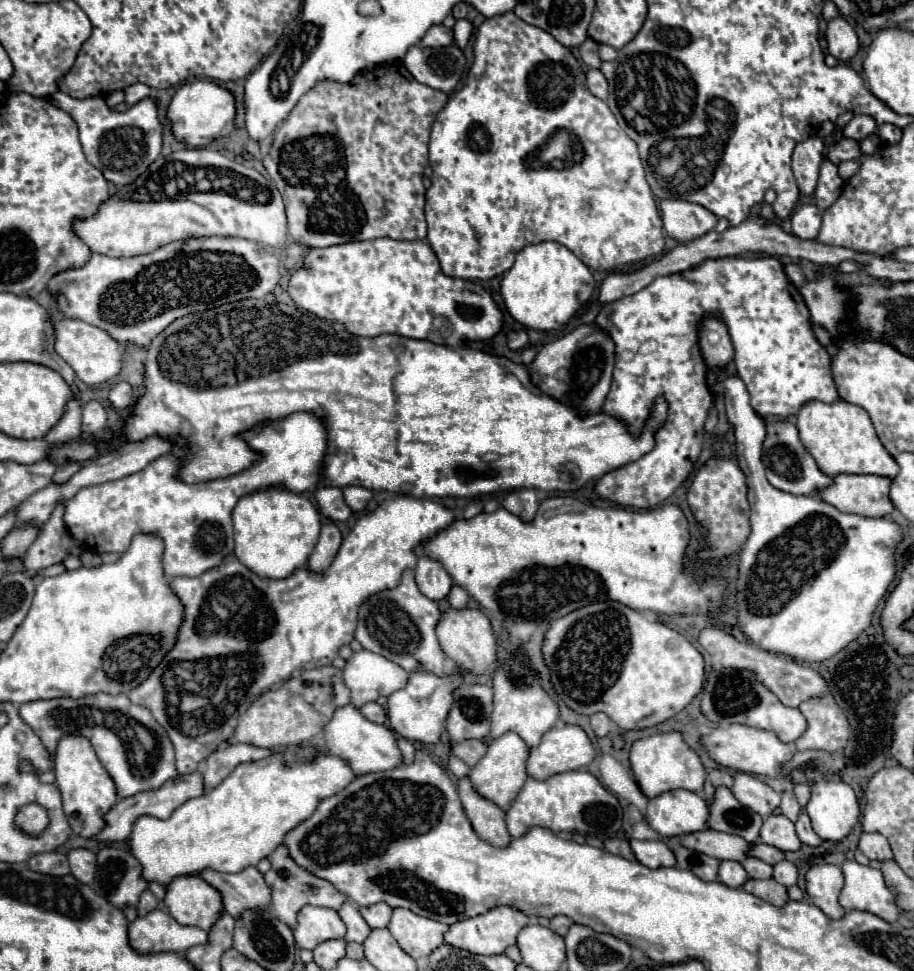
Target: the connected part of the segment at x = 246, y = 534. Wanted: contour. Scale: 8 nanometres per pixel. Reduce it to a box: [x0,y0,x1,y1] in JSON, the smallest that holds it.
[233,486,321,578]

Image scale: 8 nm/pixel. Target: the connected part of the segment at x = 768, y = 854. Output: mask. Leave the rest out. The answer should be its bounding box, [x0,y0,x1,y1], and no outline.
[749,842,785,864]

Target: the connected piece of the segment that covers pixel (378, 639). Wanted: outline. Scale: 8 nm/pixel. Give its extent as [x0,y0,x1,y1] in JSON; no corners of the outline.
[355,570,445,674]

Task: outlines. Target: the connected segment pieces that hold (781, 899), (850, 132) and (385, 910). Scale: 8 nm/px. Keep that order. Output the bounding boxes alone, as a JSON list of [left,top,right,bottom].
[[743,878,789,906],[843,114,877,142],[359,904,393,928]]

